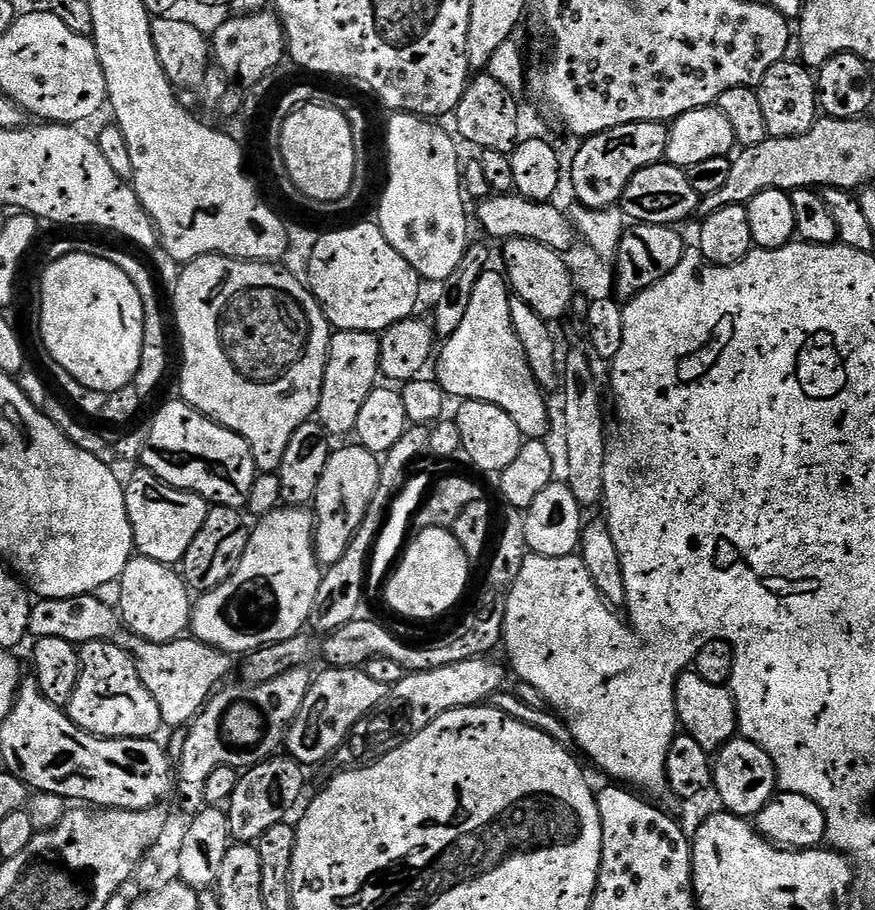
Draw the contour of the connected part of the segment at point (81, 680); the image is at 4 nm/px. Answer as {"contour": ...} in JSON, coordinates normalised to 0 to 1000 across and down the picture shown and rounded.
{"contour":[[[121,703],[95,709],[90,719],[89,754],[75,776],[79,789],[94,802],[120,813],[177,810],[178,803],[185,800],[181,771],[176,771],[176,763],[167,758],[162,745],[158,745],[149,719],[131,705]]]}

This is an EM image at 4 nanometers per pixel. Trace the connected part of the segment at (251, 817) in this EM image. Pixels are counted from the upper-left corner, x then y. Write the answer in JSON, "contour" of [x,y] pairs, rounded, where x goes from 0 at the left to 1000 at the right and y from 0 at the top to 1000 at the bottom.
{"contour":[[[317,829],[289,840],[285,848],[271,856],[267,873],[258,881],[261,912],[266,924],[275,927],[295,925],[309,908],[326,904],[329,891],[343,879],[347,870],[349,845],[328,829]]]}

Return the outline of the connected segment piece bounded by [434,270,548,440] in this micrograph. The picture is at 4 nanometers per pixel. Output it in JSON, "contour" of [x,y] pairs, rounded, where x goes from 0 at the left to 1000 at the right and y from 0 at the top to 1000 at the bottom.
{"contour":[[[554,297],[545,307],[545,313],[542,314],[541,323],[537,329],[537,336],[533,340],[533,347],[528,351],[527,357],[519,364],[517,369],[511,370],[506,375],[507,384],[502,384],[501,390],[496,396],[496,404],[498,400],[498,410],[496,416],[503,423],[503,427],[513,436],[522,435],[522,441],[529,442],[531,440],[550,440],[551,442],[560,442],[565,446],[569,446],[574,451],[578,451],[578,455],[583,455],[583,459],[587,459],[587,468],[592,468],[592,473],[603,484],[622,484],[626,475],[626,444],[623,432],[619,430],[616,420],[610,415],[610,411],[606,407],[606,398],[601,398],[601,389],[597,385],[597,376],[592,376],[592,367],[587,367],[587,354],[583,354],[583,332],[585,325],[583,324],[583,313],[575,302],[571,303],[561,297]]]}

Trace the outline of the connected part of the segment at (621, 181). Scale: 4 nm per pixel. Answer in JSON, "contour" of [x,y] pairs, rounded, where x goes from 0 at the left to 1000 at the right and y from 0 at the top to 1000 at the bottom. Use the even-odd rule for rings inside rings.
{"contour":[[[725,134],[671,151],[654,176],[654,207],[658,210],[658,220],[679,230],[707,225],[720,198],[736,184],[753,180],[762,173],[763,142],[765,137],[759,134]]]}

